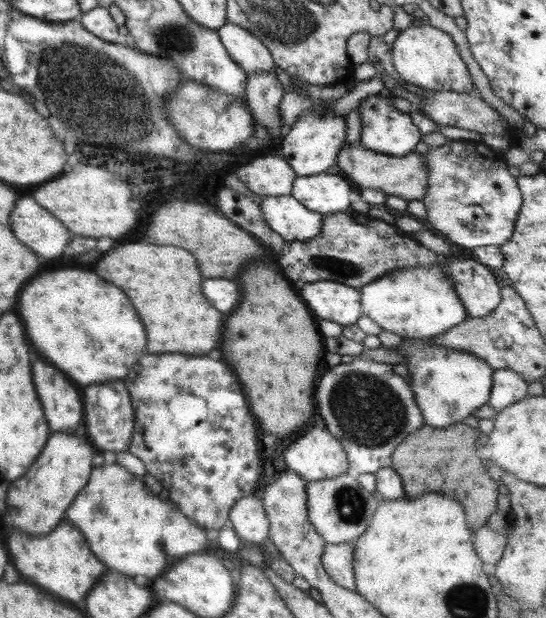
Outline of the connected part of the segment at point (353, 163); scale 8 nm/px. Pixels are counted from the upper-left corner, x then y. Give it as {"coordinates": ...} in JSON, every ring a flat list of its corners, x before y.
{"coordinates":[[345,142,336,155,336,164,343,177,349,177,359,189,376,189,386,196,397,196,405,201,421,200,426,191,427,170,423,154,415,152,401,157,375,153,359,143]]}

